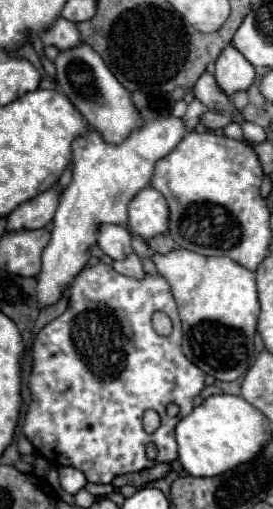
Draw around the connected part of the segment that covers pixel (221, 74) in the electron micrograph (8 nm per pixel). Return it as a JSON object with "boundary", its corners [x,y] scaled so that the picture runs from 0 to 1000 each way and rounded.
{"boundary":[[[835,88],[791,116],[784,151],[799,171],[835,191],[850,191],[872,179],[908,179],[908,171],[930,163],[938,136],[901,120],[886,104],[872,104],[850,88]]]}

